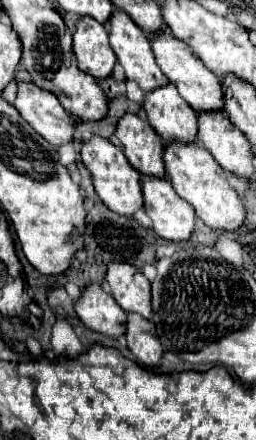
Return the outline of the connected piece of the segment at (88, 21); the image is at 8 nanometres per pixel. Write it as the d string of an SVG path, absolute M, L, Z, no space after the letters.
M79 17L73 33L73 53L81 71L93 75L95 79L105 79L111 75L115 65L115 53L109 45L107 27L93 17Z

